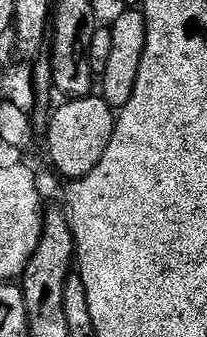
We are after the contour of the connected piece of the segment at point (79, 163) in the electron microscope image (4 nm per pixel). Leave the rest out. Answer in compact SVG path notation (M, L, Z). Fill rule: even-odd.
M91 95L89 97L76 97L66 99L61 102L63 105L50 117L50 126L46 129L46 149L50 152L50 161L63 173L66 179L81 179L87 177L104 159L104 151L108 151L108 143L114 134L114 122L116 120L115 110L111 109L101 95Z

